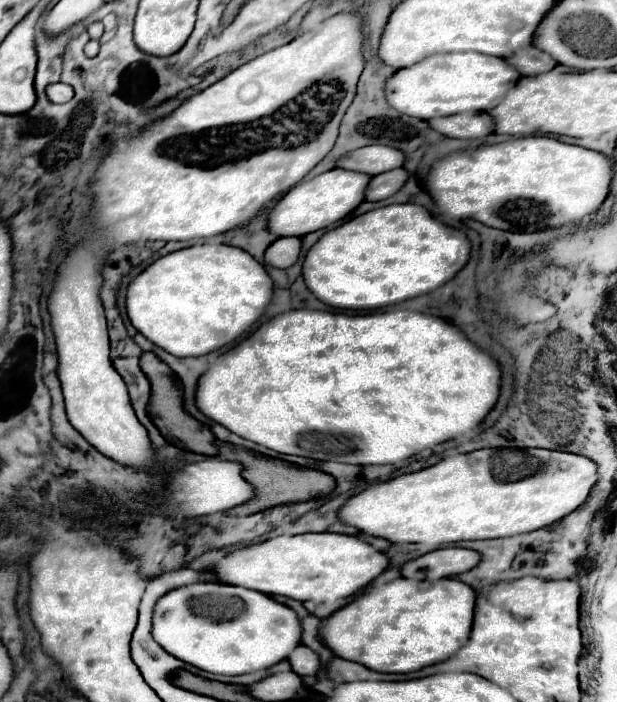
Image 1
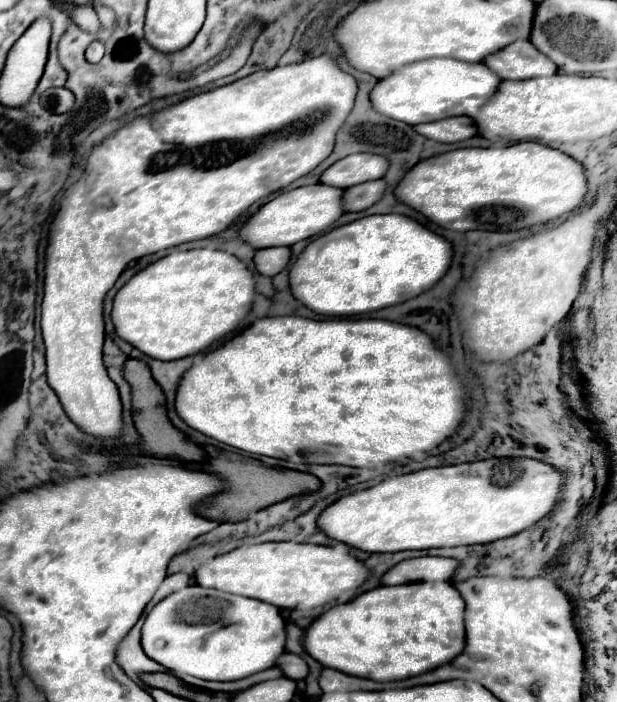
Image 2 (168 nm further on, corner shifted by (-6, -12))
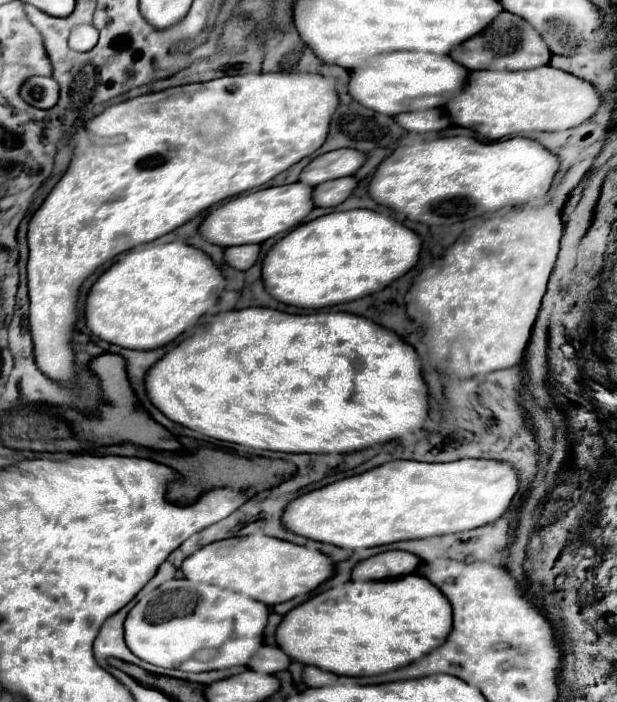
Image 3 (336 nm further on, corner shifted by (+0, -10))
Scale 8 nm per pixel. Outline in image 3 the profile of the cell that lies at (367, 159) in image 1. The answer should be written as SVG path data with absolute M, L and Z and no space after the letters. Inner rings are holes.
M353 148L331 150L313 158L303 168L303 176L299 174L299 180L303 180L309 186L317 186L327 180L353 176L363 162L365 162L365 154L361 154L359 150L353 150Z

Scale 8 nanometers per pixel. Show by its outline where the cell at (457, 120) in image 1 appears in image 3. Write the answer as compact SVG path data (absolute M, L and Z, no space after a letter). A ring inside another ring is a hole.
M417 110L413 114L397 114L393 116L395 122L399 122L401 128L409 132L433 132L433 130L443 130L451 124L449 116L437 110Z

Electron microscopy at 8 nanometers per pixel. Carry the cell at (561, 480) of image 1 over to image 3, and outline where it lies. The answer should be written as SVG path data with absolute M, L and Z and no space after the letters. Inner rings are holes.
M393 460L291 500L283 510L281 524L293 534L317 542L351 550L371 548L491 524L507 512L517 490L517 474L507 462L457 460L427 464Z

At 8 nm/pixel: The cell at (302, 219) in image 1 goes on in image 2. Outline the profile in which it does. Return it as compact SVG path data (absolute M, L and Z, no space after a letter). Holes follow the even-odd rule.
M327 184L303 186L297 190L283 192L259 208L257 214L241 228L241 238L255 248L271 246L293 246L295 242L325 234L331 226L345 214L341 188L331 188Z

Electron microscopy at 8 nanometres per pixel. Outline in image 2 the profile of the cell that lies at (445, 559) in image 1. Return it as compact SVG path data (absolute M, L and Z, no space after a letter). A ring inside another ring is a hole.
M421 556L413 560L403 560L383 576L383 584L397 586L409 582L447 582L453 578L459 562L453 558L433 558Z

